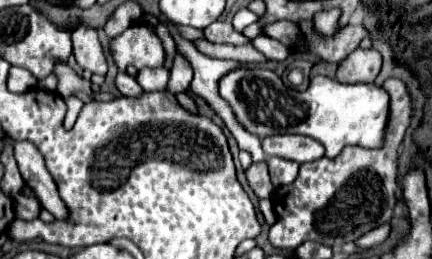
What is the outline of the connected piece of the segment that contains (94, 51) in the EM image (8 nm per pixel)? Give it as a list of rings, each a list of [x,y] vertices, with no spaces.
[[[78,27],[72,31],[74,41],[74,59],[82,69],[88,69],[98,75],[106,75],[108,63],[104,47],[98,39],[98,31],[94,27]]]

